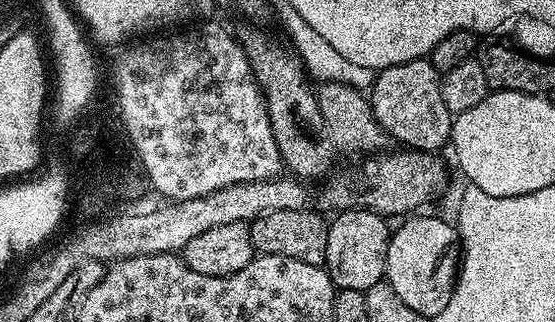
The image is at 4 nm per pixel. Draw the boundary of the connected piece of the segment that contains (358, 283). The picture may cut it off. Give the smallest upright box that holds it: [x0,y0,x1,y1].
[325,209,392,294]

